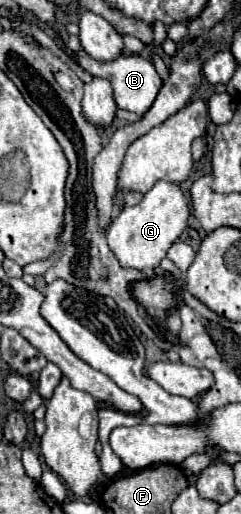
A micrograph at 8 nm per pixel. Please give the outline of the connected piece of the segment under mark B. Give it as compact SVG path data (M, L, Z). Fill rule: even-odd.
M79 50L79 52L75 52L75 54L77 54L77 62L79 62L91 76L103 76L103 78L109 78L109 80L111 80L111 84L113 84L113 96L115 96L115 102L117 102L119 108L129 110L129 112L135 112L135 114L139 114L139 116L145 114L145 112L151 108L151 104L153 104L153 100L155 100L155 96L157 96L157 92L159 92L159 88L161 88L161 78L159 78L159 74L155 72L155 66L153 66L151 60L147 60L147 58L139 56L139 54L131 54L131 56L121 54L121 56L117 56L115 60L97 62L97 60L91 58L89 54L85 54L83 50Z

